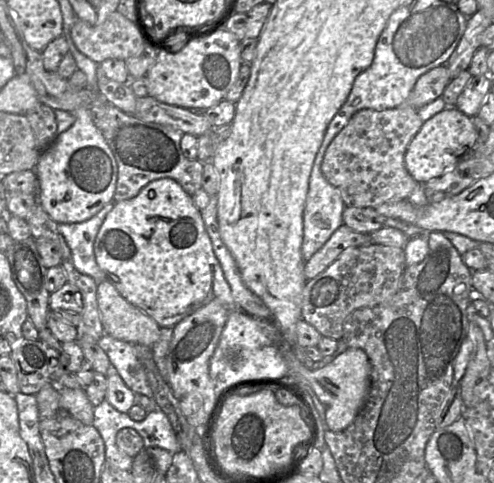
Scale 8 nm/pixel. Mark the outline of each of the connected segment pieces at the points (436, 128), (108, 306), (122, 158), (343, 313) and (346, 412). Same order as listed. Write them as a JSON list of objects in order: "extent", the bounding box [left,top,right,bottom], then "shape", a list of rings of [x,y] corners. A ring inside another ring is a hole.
[{"extent":[404,106,477,184],"shape":[[[446,106],[444,110],[424,122],[410,141],[404,157],[405,167],[415,181],[424,184],[440,177],[460,161],[471,158],[476,143],[477,131],[472,118],[456,106]]]},{"extent":[97,280,159,347],"shape":[[[109,280],[98,284],[97,301],[105,334],[146,347],[152,347],[158,341],[159,325],[123,298]]]},{"extent":[99,104,203,201],"shape":[[[108,104],[100,120],[99,130],[113,152],[117,162],[117,183],[114,201],[132,199],[148,183],[170,178],[176,181],[190,196],[202,188],[203,163],[187,159],[180,147],[183,132],[172,126],[146,122]]]},{"extent":[301,243,405,340],"shape":[[[377,243],[349,247],[322,273],[307,280],[302,291],[301,319],[322,336],[340,340],[347,317],[356,309],[389,300],[397,292],[405,269],[403,248]]]},{"extent":[308,348,371,430],"shape":[[[347,348],[321,369],[309,371],[308,383],[325,409],[328,429],[345,430],[364,405],[369,391],[371,365],[365,351]]]}]

